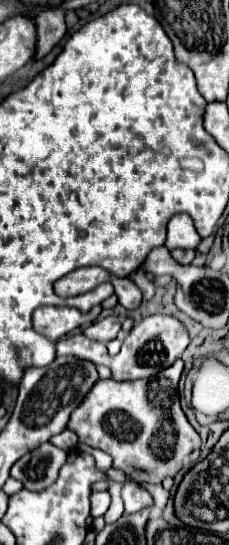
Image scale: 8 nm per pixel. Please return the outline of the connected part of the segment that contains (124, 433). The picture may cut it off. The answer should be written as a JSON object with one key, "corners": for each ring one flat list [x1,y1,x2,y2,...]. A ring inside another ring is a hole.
{"corners":[[177,359,157,377,141,381,99,381,83,405,73,411,67,427,79,435,81,443,109,453,113,467,135,483,161,483,163,477,177,475,183,459,201,447,199,433,191,427,179,405,177,383,181,373,183,359]]}

